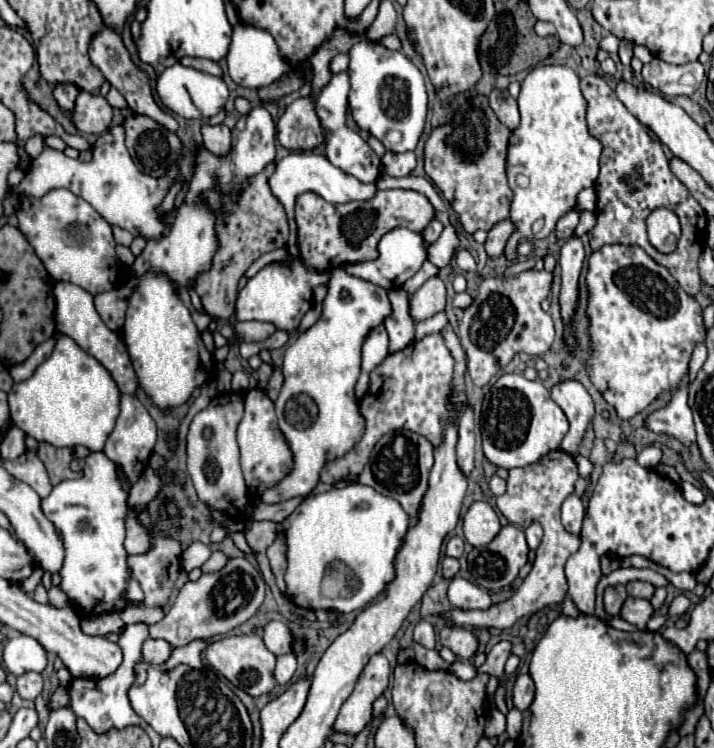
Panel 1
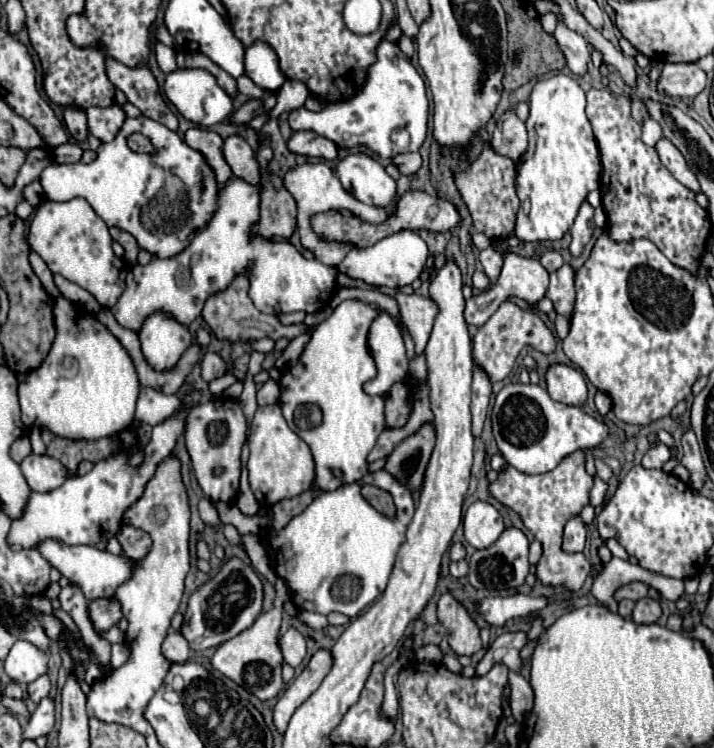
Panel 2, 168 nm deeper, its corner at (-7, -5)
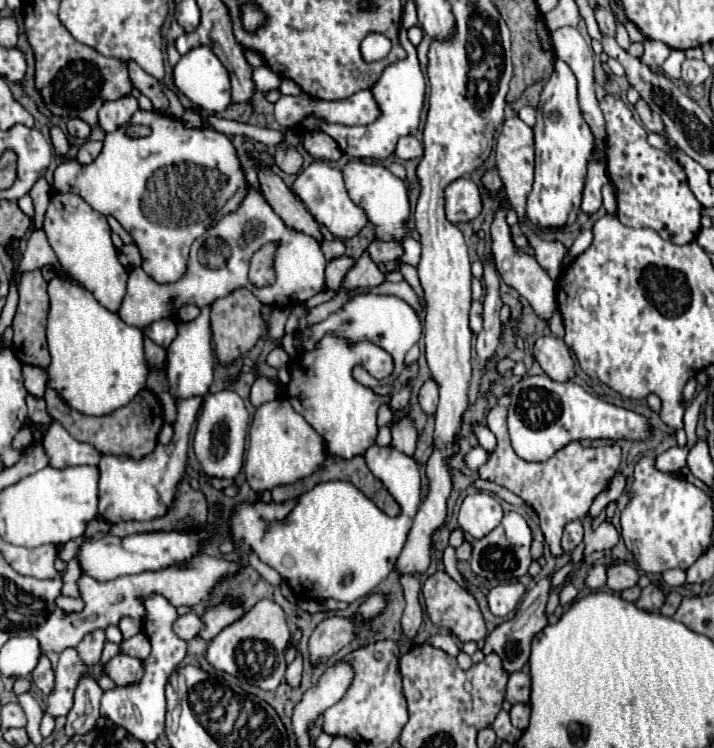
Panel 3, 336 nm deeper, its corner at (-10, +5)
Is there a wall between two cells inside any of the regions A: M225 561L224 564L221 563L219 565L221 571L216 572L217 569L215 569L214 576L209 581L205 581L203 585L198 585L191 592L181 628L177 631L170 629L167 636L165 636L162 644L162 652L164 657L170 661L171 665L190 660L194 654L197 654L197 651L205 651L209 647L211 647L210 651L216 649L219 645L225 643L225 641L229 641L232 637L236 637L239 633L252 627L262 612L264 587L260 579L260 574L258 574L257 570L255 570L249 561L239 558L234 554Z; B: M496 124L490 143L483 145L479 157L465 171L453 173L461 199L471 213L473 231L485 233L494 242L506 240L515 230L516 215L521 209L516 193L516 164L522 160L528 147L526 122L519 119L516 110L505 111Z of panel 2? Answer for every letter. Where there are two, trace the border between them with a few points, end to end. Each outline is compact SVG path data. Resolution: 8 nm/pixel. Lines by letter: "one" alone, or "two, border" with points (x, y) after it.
A: two, border (179, 630), (178, 632), (186, 640), (193, 654)
B: two, border (490, 143), (496, 152), (506, 155), (515, 164)

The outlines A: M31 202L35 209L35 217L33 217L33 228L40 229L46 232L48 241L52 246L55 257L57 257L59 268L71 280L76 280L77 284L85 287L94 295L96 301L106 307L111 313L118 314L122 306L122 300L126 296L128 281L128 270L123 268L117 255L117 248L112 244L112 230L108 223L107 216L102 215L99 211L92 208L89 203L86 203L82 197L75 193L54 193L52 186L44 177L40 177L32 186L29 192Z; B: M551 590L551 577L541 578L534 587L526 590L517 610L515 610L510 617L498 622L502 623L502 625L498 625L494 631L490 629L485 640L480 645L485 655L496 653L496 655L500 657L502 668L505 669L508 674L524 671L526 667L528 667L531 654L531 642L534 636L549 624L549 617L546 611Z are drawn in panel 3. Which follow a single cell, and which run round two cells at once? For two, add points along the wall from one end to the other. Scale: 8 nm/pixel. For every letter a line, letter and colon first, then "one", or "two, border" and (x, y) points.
A: two, border (54, 193), (50, 197), (45, 210), (43, 227)
B: one

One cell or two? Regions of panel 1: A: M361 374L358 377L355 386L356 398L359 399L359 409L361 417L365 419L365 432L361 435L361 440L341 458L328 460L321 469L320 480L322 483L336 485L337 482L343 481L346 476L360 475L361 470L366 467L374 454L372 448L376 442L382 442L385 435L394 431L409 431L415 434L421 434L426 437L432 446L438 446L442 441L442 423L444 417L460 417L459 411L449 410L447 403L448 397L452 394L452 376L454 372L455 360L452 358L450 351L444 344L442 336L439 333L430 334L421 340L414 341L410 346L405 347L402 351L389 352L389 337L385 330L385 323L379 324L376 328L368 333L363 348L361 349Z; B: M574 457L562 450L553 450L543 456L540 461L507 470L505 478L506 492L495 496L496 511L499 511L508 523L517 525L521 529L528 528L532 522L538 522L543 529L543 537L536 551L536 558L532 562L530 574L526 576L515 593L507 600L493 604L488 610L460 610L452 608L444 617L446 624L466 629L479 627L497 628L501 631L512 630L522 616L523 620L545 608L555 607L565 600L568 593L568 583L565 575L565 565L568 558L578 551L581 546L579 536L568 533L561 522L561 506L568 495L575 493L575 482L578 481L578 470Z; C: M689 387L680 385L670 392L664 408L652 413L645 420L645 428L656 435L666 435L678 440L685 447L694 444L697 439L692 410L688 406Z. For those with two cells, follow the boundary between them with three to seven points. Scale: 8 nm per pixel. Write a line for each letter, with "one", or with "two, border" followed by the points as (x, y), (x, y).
A: two, border (391, 353), (370, 373), (367, 389), (359, 399)
B: one
C: one

